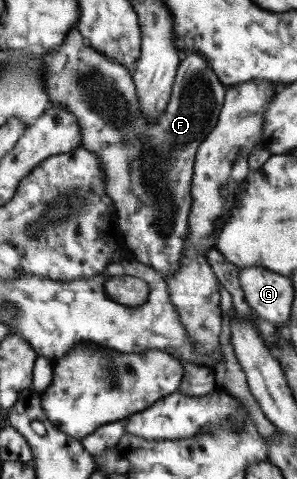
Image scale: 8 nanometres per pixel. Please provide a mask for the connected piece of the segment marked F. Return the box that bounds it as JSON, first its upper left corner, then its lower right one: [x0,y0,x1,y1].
[42,25,225,281]

